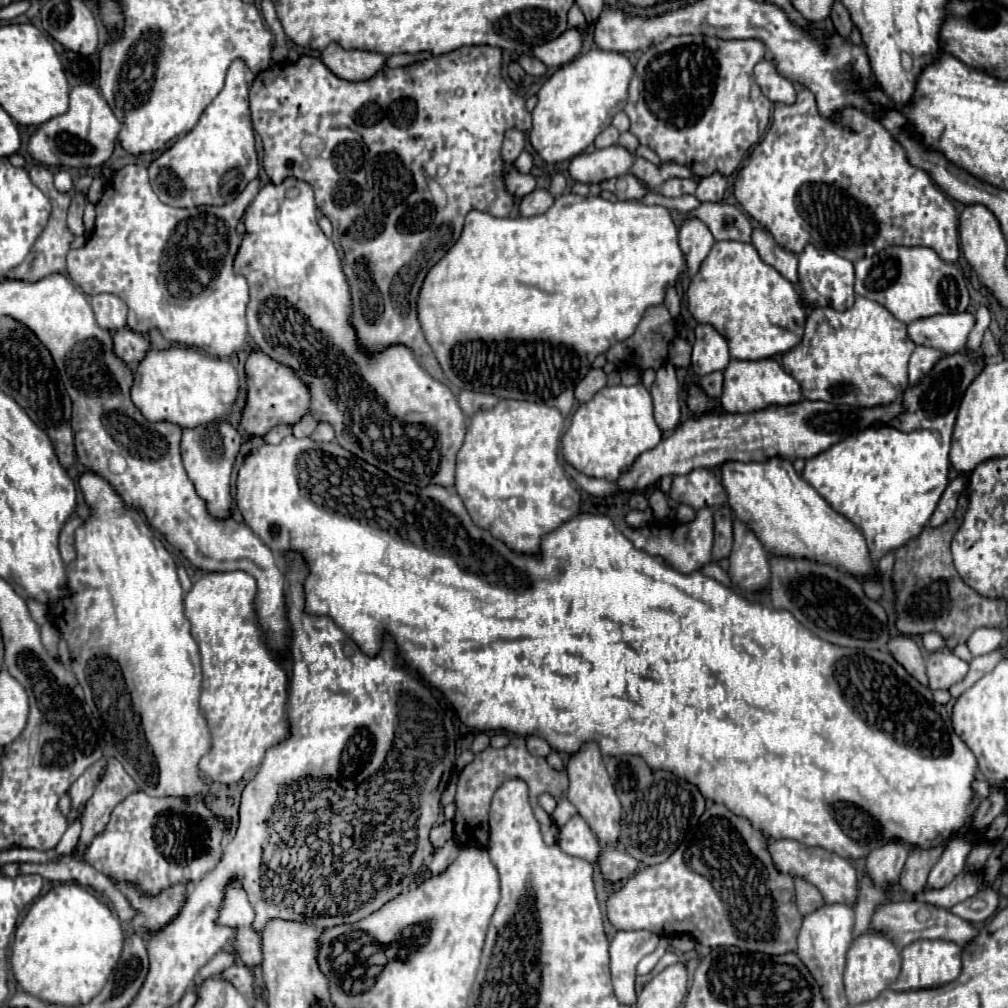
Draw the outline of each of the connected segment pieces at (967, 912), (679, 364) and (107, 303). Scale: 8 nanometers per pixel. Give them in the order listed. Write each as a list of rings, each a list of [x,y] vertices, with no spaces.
[[[987,888],[987,890],[981,890],[979,894],[971,896],[969,900],[953,906],[951,912],[959,914],[961,918],[965,918],[965,920],[969,920],[973,924],[979,924],[979,922],[985,922],[995,912],[997,902],[999,902],[997,892]]]
[[[675,338],[669,346],[669,362],[675,368],[687,368],[691,364],[691,346],[683,338]]]
[[[97,294],[91,298],[95,320],[105,330],[119,330],[127,322],[127,306],[115,294]]]

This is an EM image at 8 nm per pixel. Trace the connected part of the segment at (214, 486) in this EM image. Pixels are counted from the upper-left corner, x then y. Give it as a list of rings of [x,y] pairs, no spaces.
[[[215,420],[197,428],[183,430],[183,440],[181,440],[181,456],[183,456],[183,466],[187,470],[189,480],[193,482],[199,498],[205,502],[207,512],[217,518],[217,520],[227,520],[231,518],[231,472],[235,458],[247,442],[247,436],[237,432],[229,422],[225,420]]]

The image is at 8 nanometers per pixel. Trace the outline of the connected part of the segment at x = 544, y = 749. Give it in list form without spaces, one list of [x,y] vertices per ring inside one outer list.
[[[529,736],[527,738],[527,750],[535,756],[549,756],[549,752],[551,752],[549,744],[539,736]]]

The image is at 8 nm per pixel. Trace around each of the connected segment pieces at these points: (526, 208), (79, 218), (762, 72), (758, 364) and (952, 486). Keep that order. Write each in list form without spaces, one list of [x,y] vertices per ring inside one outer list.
[[[533,190],[531,194],[527,194],[521,200],[519,214],[521,216],[537,216],[537,214],[543,214],[551,204],[553,204],[553,196],[547,190]]]
[[[77,194],[69,206],[69,214],[67,214],[67,228],[71,230],[73,236],[83,236],[85,226],[83,226],[83,208],[85,208],[85,196]]]
[[[765,58],[755,66],[755,78],[761,88],[761,92],[771,100],[771,102],[783,102],[783,104],[793,104],[795,102],[795,86],[789,78],[777,72],[775,60]]]
[[[773,358],[765,360],[731,360],[729,366],[723,370],[725,382],[723,382],[723,396],[721,396],[721,406],[725,412],[753,412],[759,408],[765,408],[769,404],[793,404],[801,400],[801,386],[795,382]]]
[[[955,478],[955,480],[949,482],[947,490],[943,492],[943,496],[941,496],[941,500],[939,500],[939,504],[937,504],[937,510],[935,510],[933,516],[931,516],[929,526],[933,526],[933,528],[935,528],[935,526],[941,526],[945,520],[949,520],[949,518],[953,516],[953,512],[955,512],[955,508],[957,508],[957,498],[959,498],[963,486],[965,486],[963,478]]]

